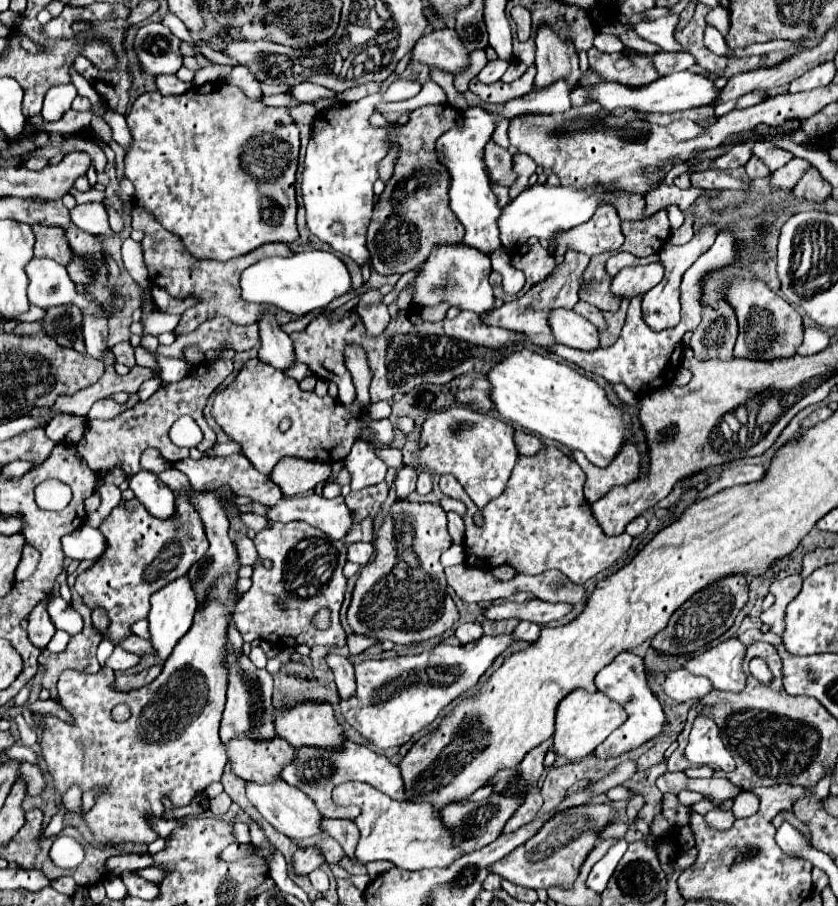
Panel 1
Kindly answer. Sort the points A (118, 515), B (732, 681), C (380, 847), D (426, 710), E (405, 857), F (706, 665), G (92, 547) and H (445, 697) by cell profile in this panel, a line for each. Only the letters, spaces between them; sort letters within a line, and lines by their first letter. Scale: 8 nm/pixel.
A
B F
C E
D H
G

